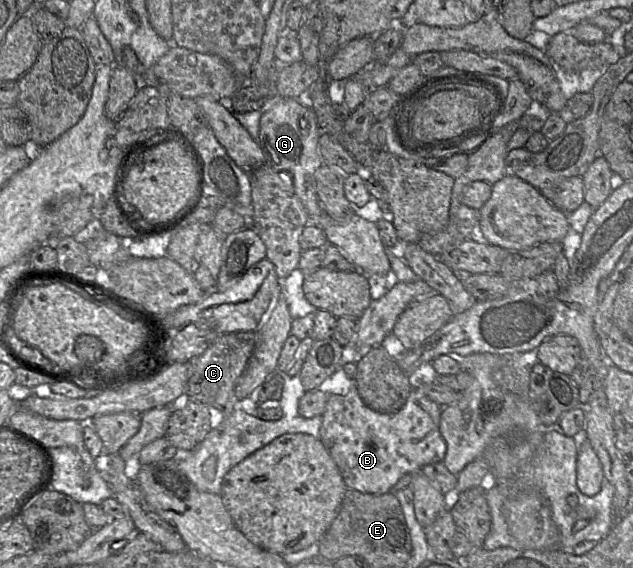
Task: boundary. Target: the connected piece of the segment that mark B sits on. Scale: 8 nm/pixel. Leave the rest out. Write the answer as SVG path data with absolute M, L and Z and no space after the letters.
M355 379L347 395L328 395L320 427L320 440L338 466L347 488L362 493L385 494L404 474L420 471L425 465L442 462L447 445L440 432L442 407L415 389L403 408L395 414L381 414L367 407L360 398Z

